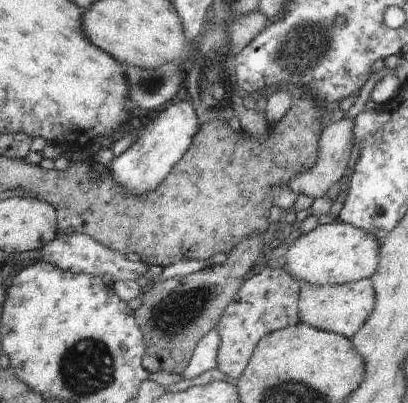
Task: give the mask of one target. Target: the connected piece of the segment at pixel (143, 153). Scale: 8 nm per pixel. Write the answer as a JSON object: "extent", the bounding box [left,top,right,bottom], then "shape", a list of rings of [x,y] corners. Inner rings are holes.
{"extent":[110,102,199,196],"shape":[[[179,102],[164,109],[150,121],[138,123],[135,141],[120,156],[110,162],[110,173],[114,181],[124,185],[129,196],[140,195],[144,191],[154,191],[180,159],[199,130],[199,119],[190,102]]]}

